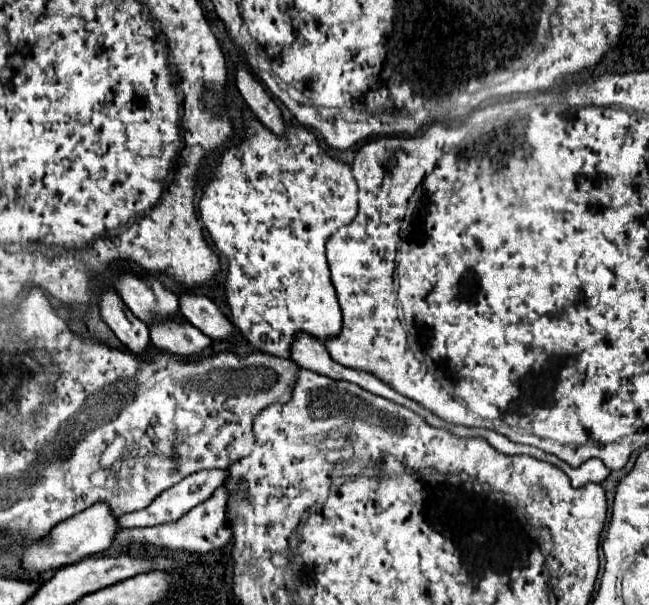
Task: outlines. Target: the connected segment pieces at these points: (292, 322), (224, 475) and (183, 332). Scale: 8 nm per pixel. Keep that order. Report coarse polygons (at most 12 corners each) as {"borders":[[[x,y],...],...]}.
{"borders":[[[245,112],[199,218],[239,332],[291,358],[343,328],[325,244],[351,168]],[[203,470],[165,490],[123,528],[171,522],[209,500],[229,470]],[[177,322],[149,326],[159,352],[197,356],[211,348],[201,330]]]}

